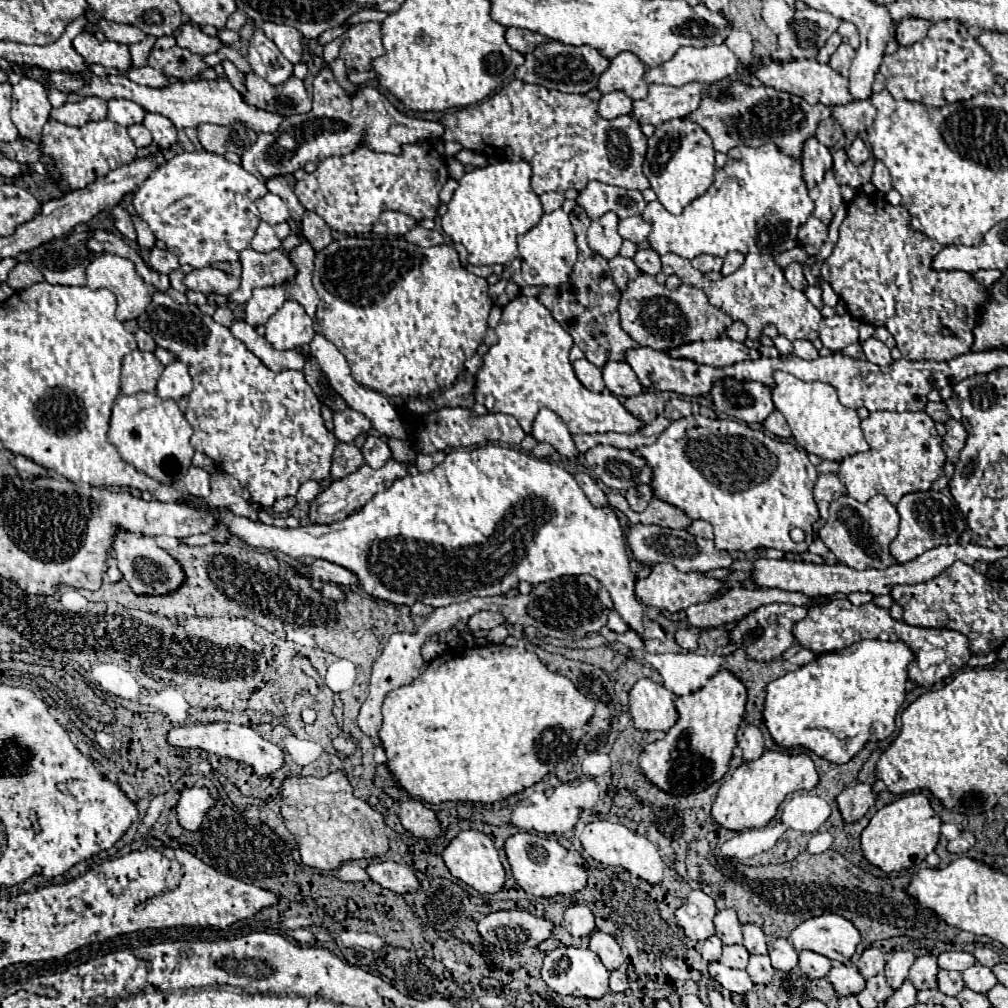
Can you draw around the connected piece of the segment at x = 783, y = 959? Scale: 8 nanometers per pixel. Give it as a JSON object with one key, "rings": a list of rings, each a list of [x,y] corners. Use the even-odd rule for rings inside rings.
{"rings":[[[776,938],[770,942],[768,946],[768,954],[772,958],[772,966],[776,970],[792,970],[798,964],[798,952],[794,950],[794,946],[790,944],[790,940],[786,938]]]}

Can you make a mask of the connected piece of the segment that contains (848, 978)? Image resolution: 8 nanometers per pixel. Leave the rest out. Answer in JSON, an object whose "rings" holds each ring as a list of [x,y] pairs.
{"rings":[[[834,960],[828,978],[834,990],[838,992],[838,996],[850,996],[864,990],[864,978],[854,964],[842,964]]]}

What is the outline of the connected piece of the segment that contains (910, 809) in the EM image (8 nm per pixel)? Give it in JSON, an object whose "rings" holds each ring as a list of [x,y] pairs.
{"rings":[[[924,792],[904,794],[900,800],[878,810],[872,816],[870,824],[864,828],[862,832],[864,858],[870,864],[882,868],[884,872],[918,866],[920,862],[924,862],[924,858],[930,852],[934,852],[940,840],[940,826],[942,826],[942,820],[930,806],[930,800]]]}

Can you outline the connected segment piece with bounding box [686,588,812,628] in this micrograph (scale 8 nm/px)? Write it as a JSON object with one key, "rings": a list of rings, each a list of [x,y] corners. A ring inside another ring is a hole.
{"rings":[[[730,588],[716,600],[690,606],[686,610],[686,616],[688,624],[694,628],[714,628],[742,620],[748,612],[772,602],[810,606],[812,598],[806,598],[804,594],[790,594],[776,588],[758,588],[758,590]]]}

